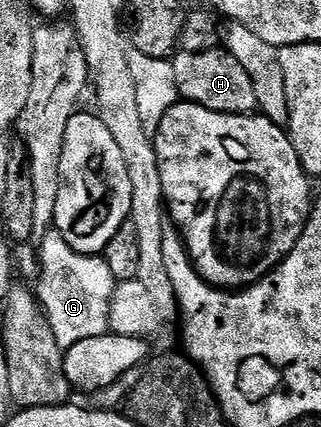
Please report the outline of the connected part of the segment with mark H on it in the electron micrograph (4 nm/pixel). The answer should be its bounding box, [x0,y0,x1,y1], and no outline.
[172,48,257,115]

